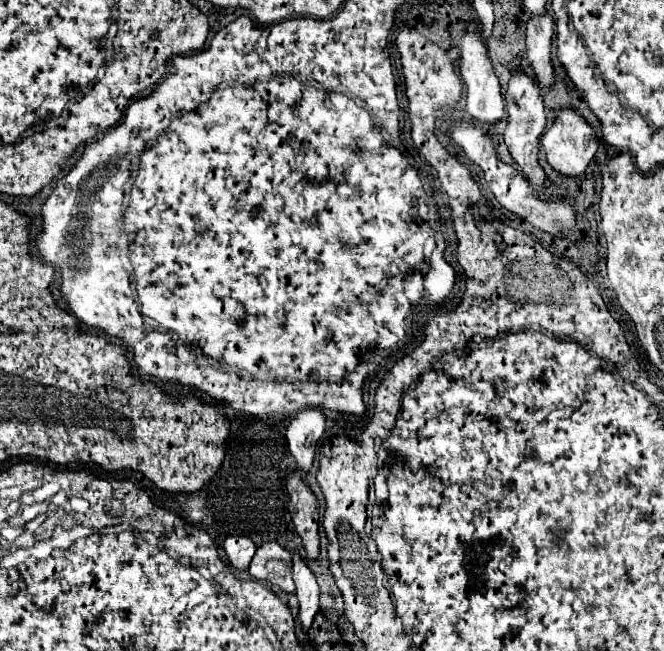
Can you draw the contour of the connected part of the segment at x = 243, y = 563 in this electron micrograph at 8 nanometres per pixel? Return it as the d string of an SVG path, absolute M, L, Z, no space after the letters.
M228 536L224 542L224 550L236 570L246 570L256 552L256 544L246 536Z

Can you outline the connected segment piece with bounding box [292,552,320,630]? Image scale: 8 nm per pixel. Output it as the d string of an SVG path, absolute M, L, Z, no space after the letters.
M294 552L292 560L294 560L296 596L298 596L298 602L300 602L298 618L300 618L302 628L308 630L310 624L312 624L312 620L314 620L314 616L320 610L320 604L318 604L320 590L318 590L318 584L316 584L316 578L314 578L312 570L306 566L306 562L302 560L302 556L298 552Z

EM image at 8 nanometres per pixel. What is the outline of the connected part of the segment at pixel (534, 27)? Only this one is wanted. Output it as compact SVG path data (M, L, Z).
M548 12L540 14L540 18L532 18L526 24L526 46L528 46L528 60L536 72L536 80L542 88L550 88L554 74L550 64L550 50L552 50L552 34L554 22Z

